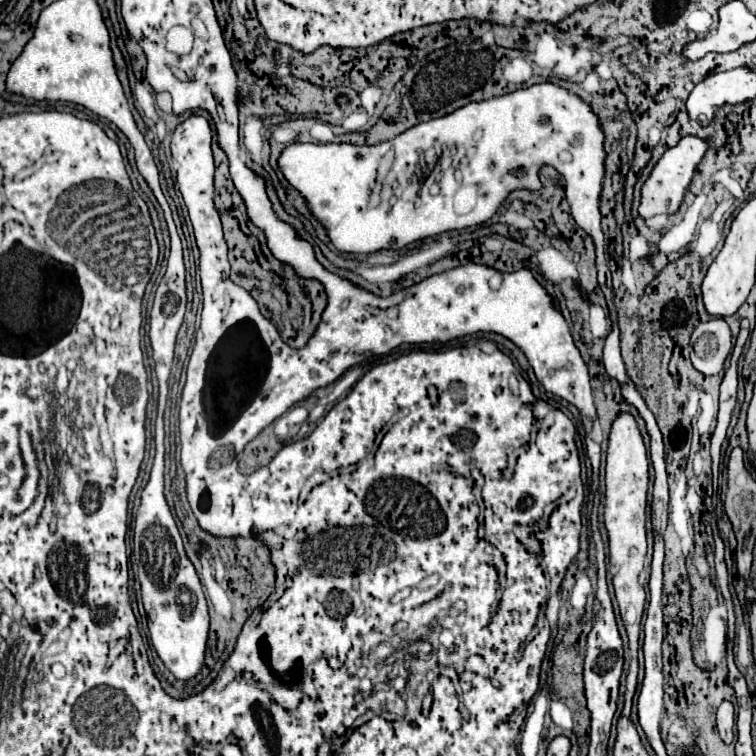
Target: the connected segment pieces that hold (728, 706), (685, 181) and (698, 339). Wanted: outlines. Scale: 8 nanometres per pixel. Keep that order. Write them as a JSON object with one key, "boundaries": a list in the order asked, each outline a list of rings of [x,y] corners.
{"boundaries":[[[[724,700],[716,712],[716,728],[724,744],[732,744],[734,740],[734,706],[732,702]]],[[[682,136],[678,140],[676,146],[672,148],[666,148],[662,158],[654,164],[654,168],[650,170],[646,182],[642,184],[640,188],[640,206],[638,206],[638,214],[648,220],[656,214],[674,214],[678,212],[682,200],[684,200],[684,194],[686,194],[686,188],[694,176],[694,170],[698,166],[698,162],[702,160],[702,156],[706,154],[708,150],[708,142],[700,136]]],[[[710,318],[692,332],[692,364],[698,372],[710,376],[724,368],[724,362],[732,350],[732,334],[722,318]]]]}

